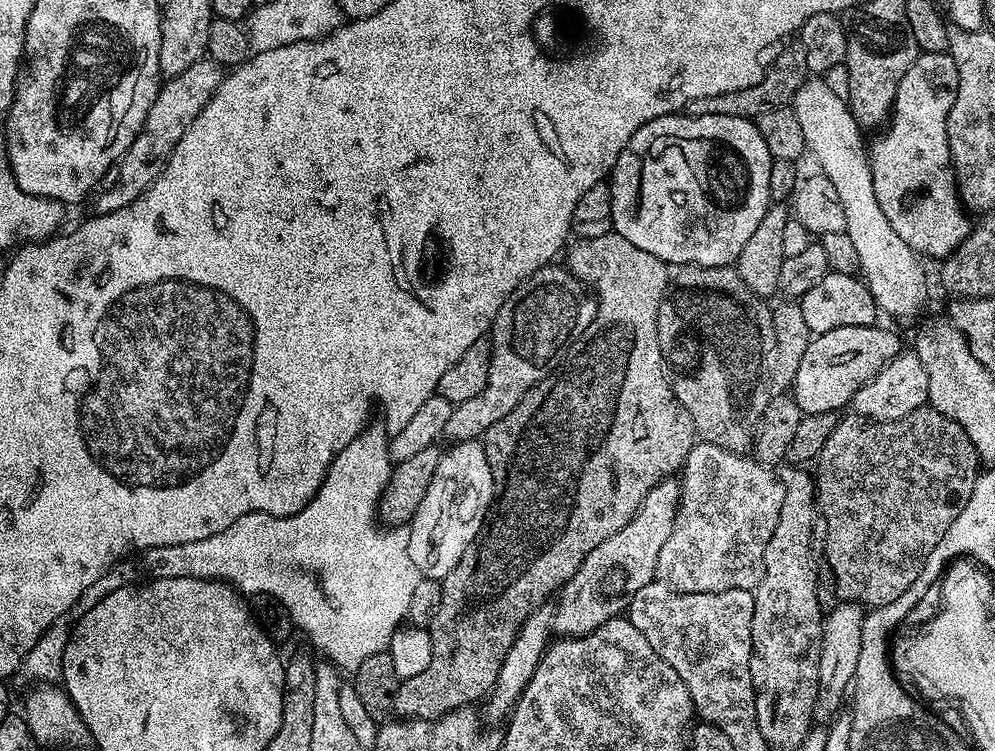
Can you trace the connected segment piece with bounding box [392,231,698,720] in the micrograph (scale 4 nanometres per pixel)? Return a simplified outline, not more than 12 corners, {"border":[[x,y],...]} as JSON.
{"border":[[618,233],[576,389],[482,437],[492,505],[397,717],[489,695],[526,618],[681,471],[670,268]]}

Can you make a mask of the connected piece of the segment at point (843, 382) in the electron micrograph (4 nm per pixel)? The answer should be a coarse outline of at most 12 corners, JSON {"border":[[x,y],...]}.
{"border":[[876,324],[809,339],[790,389],[803,415],[839,413],[901,352]]}

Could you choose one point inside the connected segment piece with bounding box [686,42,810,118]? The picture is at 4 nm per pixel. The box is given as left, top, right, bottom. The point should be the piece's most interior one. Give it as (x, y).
(777, 87)

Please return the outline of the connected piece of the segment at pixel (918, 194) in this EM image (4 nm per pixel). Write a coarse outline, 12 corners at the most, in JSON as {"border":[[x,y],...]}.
{"border":[[921,52],[870,144],[874,198],[921,257],[970,231],[946,134],[958,66]]}

